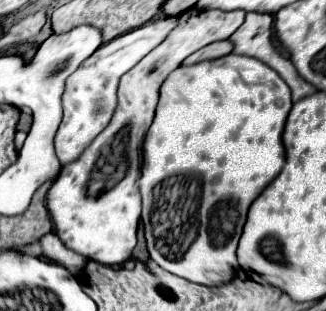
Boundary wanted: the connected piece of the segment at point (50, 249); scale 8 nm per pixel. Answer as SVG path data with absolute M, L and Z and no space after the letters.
M47 233L45 237L41 237L41 247L43 247L43 257L47 257L49 261L55 261L63 267L85 267L87 259L75 251L71 251L69 247L63 245L63 241L59 241L59 237L55 233Z

